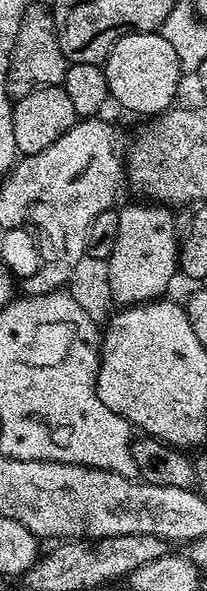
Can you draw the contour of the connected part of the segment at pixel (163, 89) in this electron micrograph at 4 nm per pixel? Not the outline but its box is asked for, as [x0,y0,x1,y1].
[103,32,181,116]

